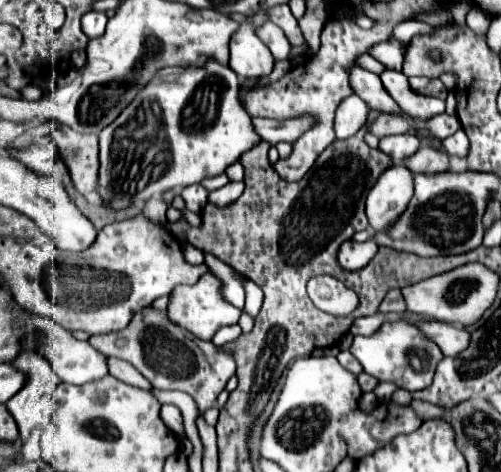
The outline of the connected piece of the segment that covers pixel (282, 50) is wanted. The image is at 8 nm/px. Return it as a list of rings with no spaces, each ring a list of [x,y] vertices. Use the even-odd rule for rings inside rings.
[[[266,22],[262,28],[258,28],[258,36],[262,38],[262,42],[270,48],[272,56],[276,60],[284,60],[290,54],[290,42],[288,38],[282,34],[282,30],[278,26],[274,26],[272,22]]]

